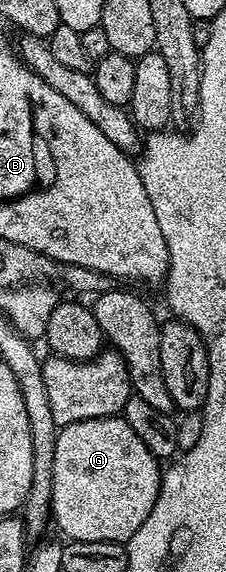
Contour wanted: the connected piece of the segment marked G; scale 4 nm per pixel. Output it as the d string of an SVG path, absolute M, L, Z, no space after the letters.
M125 417L80 420L61 427L54 442L50 497L53 525L58 525L63 539L72 542L125 544L148 520L163 473L158 457L132 432Z

